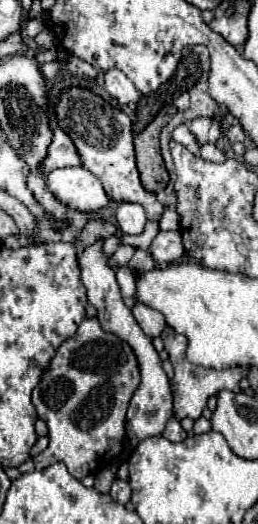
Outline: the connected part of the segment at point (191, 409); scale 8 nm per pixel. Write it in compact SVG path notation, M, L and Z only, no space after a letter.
M165 328L161 334L163 342L165 342L165 350L169 352L169 358L173 362L175 368L175 376L173 376L173 416L177 420L183 418L193 418L197 420L201 416L201 412L207 406L207 400L211 396L215 396L219 390L231 390L231 392L239 392L239 380L241 380L241 370L239 368L228 368L223 370L213 370L213 368L203 368L203 366L195 366L185 358L185 348L187 348L187 338L183 334L177 334L173 328Z

